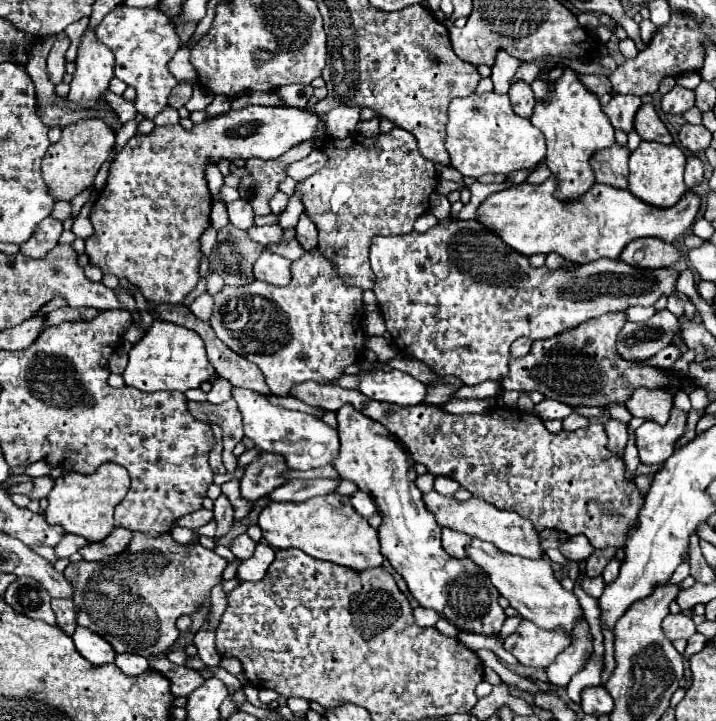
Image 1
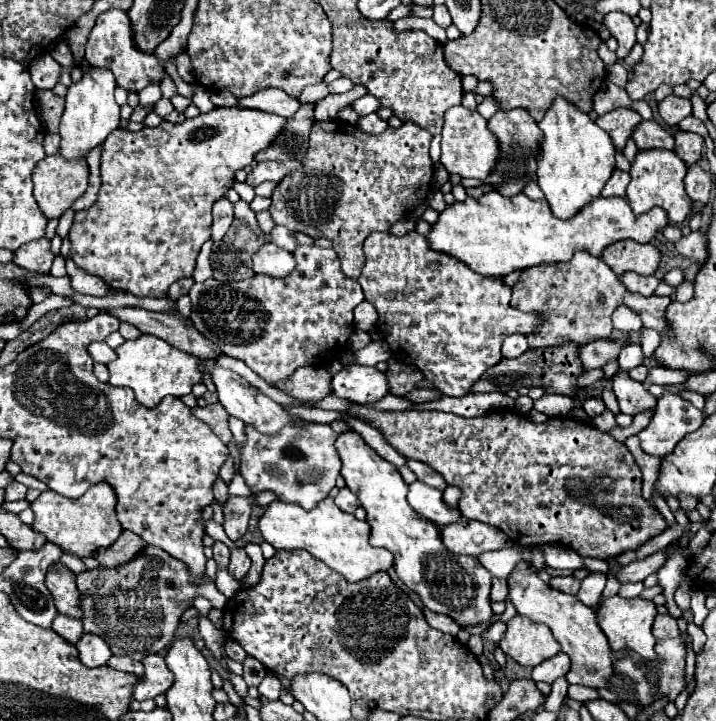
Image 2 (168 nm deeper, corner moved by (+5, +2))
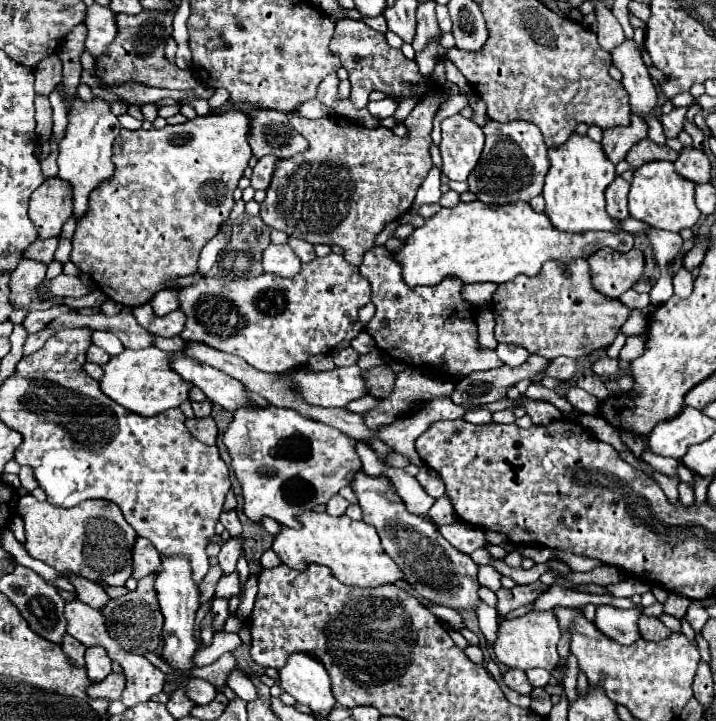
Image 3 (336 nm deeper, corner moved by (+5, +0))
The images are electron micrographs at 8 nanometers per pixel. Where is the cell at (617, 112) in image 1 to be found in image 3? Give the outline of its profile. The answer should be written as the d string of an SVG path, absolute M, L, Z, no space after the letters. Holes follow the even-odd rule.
M632 115L630 125L626 125L626 127L618 125L618 127L604 129L604 139L602 139L604 153L616 165L626 157L626 151L634 143L644 139L646 135L648 135L648 125L644 123L644 119L638 115Z

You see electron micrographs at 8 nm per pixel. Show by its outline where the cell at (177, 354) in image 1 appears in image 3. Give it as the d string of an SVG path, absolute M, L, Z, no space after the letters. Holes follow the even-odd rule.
M154 345L146 349L124 349L120 355L112 357L104 369L104 377L100 381L102 391L118 401L122 407L138 413L138 415L158 415L170 407L178 407L182 401L188 399L188 391L192 389L192 383L186 383L172 367L170 367L170 355L168 351L162 351Z

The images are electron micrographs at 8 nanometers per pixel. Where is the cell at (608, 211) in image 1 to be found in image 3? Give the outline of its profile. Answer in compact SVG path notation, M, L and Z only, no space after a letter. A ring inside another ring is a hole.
M472 201L472 203L458 203L452 209L442 209L434 217L426 219L422 227L418 227L408 239L406 245L396 249L394 255L402 263L402 277L410 287L416 285L434 285L440 283L444 277L454 275L460 277L464 283L506 283L516 279L516 275L526 273L526 275L538 275L542 265L546 261L560 261L560 263L570 263L572 259L588 259L592 253L596 253L602 247L612 247L618 249L618 241L624 241L622 237L632 235L618 227L618 231L586 231L586 233L562 233L552 227L550 219L546 213L536 213L530 203L526 201L514 201L506 205L490 205L482 201Z

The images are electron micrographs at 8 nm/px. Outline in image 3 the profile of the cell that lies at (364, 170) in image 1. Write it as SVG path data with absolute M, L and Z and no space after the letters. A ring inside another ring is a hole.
M442 95L442 99L422 99L414 107L414 111L404 121L408 133L404 137L396 137L386 127L368 129L360 123L354 123L346 117L330 115L324 119L302 119L288 115L292 127L304 135L310 143L308 151L278 161L278 171L274 173L274 183L270 183L266 191L266 199L262 201L260 217L262 221L278 231L284 231L290 237L298 237L308 243L328 243L328 245L340 245L344 249L344 259L360 267L364 259L364 251L374 247L376 235L384 229L386 223L396 221L400 215L404 215L426 179L426 175L432 169L430 161L430 145L432 145L432 119L434 113L440 109L440 105L448 99L448 95Z

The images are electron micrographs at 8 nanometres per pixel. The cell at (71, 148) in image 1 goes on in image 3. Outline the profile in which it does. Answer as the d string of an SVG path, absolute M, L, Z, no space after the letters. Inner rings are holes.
M48 177L30 197L30 219L38 227L38 237L58 237L64 221L74 211L72 185L58 177Z

